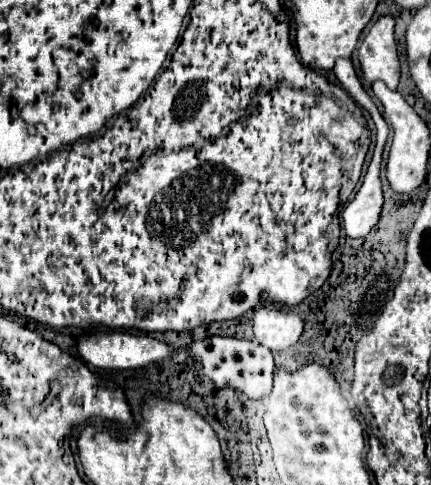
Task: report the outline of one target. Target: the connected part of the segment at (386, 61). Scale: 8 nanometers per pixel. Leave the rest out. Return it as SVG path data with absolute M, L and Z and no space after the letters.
M382 16L374 22L358 48L358 60L364 80L382 80L390 90L398 86L400 62L396 54L392 16Z

